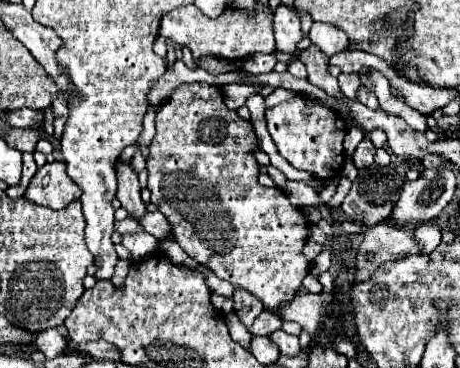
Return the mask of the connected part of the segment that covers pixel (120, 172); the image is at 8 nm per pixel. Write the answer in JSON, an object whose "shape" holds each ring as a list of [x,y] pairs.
{"shape":[[[116,162],[116,176],[118,176],[118,190],[116,198],[120,200],[122,208],[126,208],[134,218],[140,218],[146,212],[146,204],[140,198],[140,184],[138,174],[130,164]]]}

